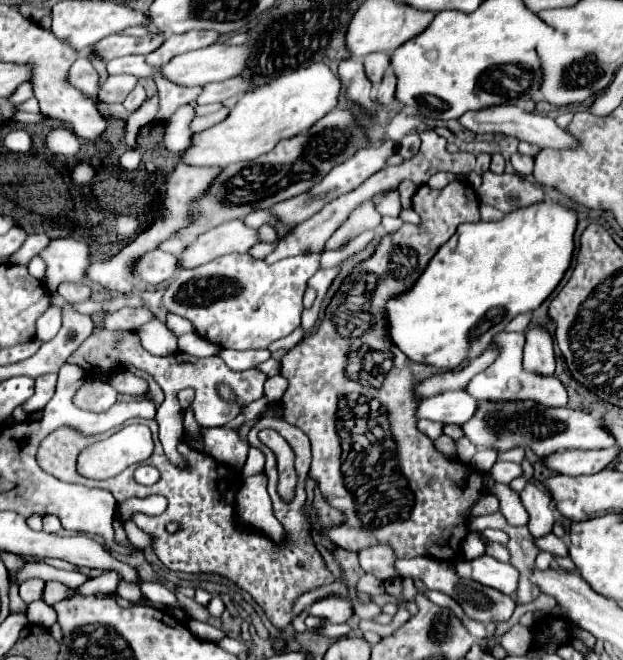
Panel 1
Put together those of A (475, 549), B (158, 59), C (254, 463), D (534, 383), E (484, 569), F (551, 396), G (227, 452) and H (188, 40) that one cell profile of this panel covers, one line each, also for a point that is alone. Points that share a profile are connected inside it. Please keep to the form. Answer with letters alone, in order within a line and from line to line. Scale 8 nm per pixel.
A
B H
C
D F
E
G

